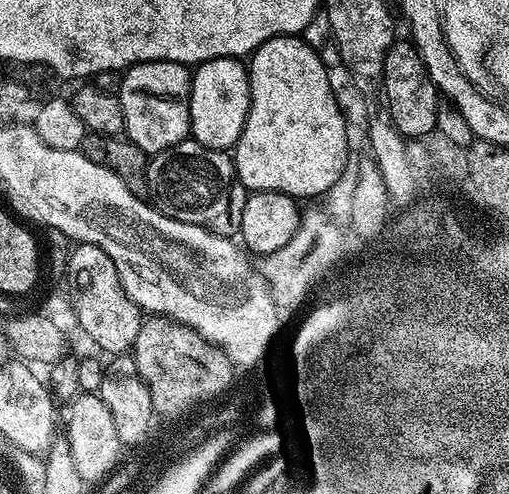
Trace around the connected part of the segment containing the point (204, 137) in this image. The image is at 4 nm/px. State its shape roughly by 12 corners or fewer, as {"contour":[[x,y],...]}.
{"contour":[[243,59],[195,65],[191,139],[235,149],[252,87]]}

